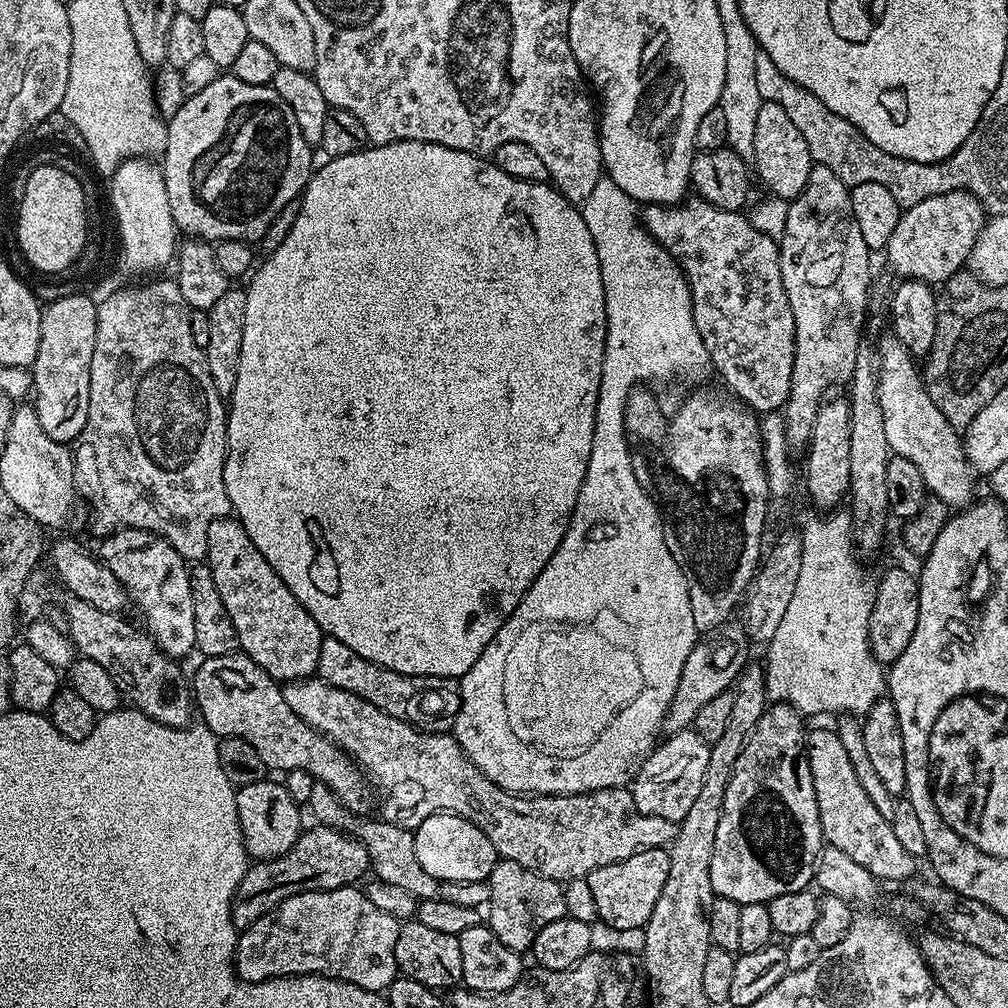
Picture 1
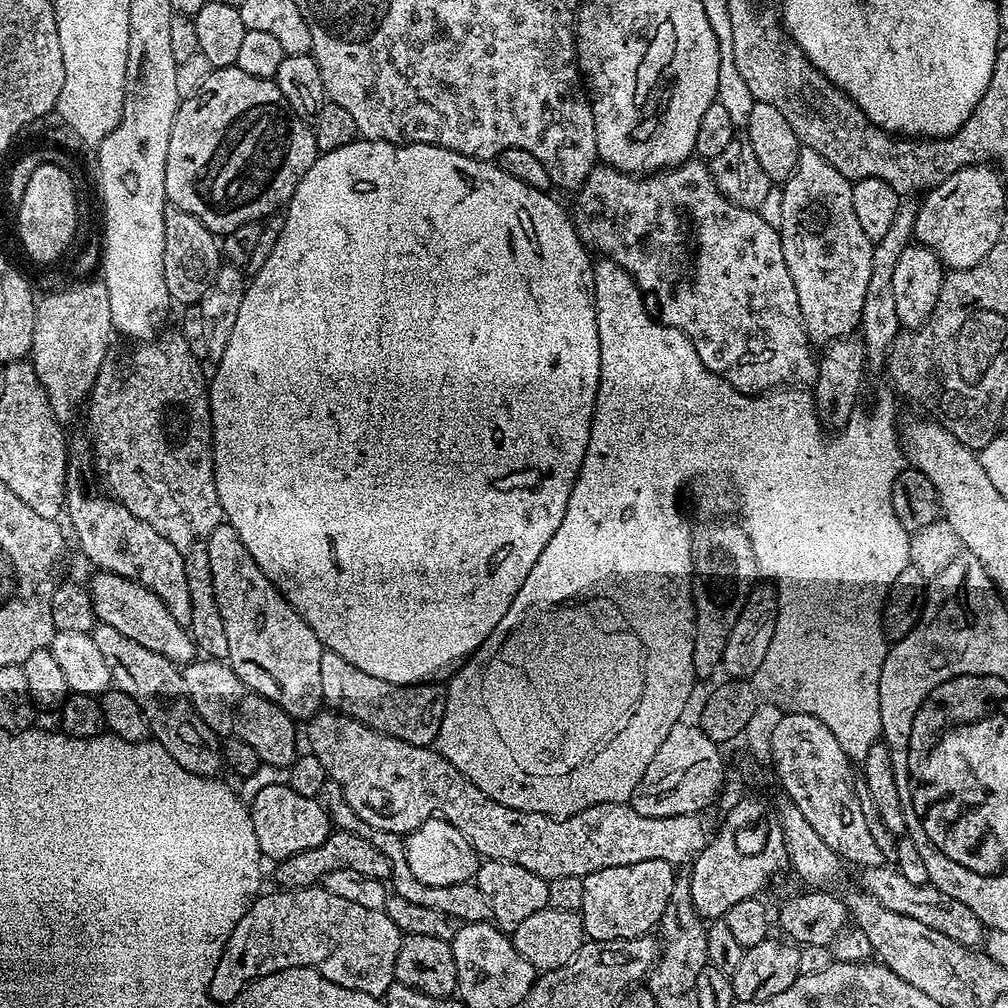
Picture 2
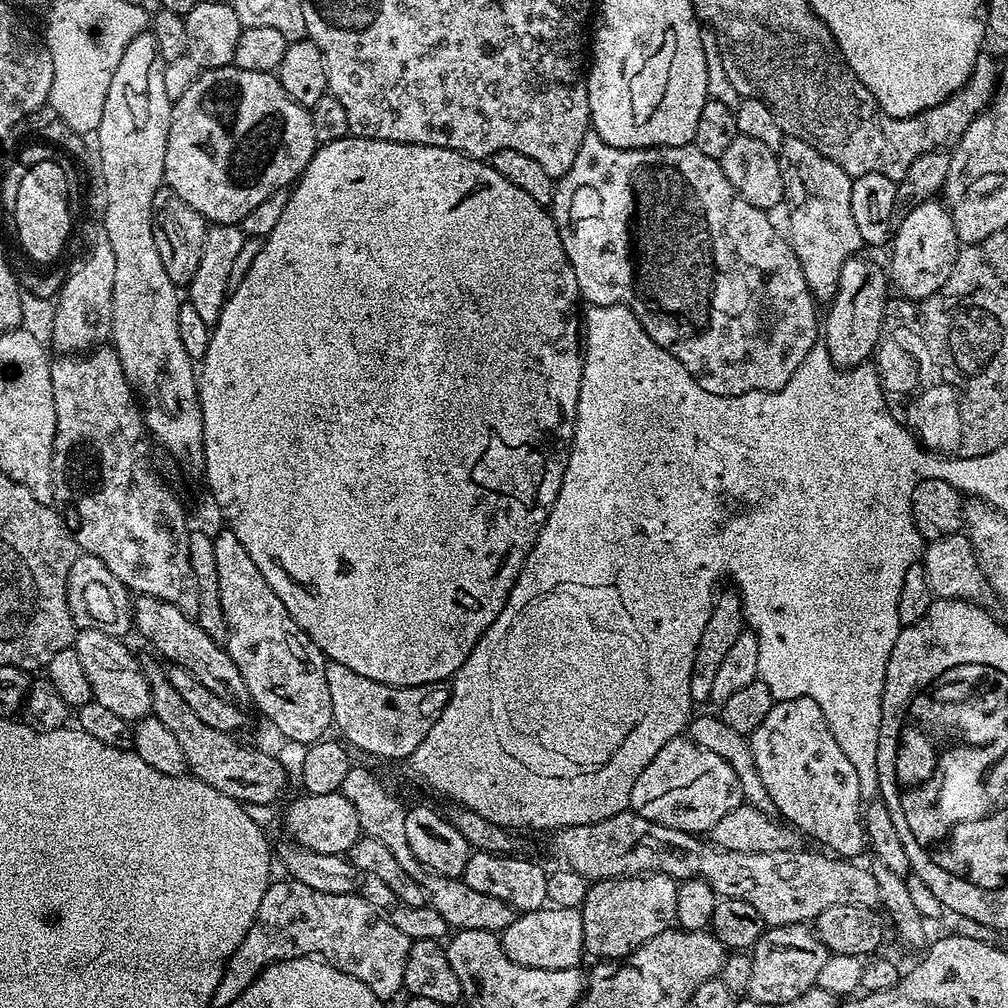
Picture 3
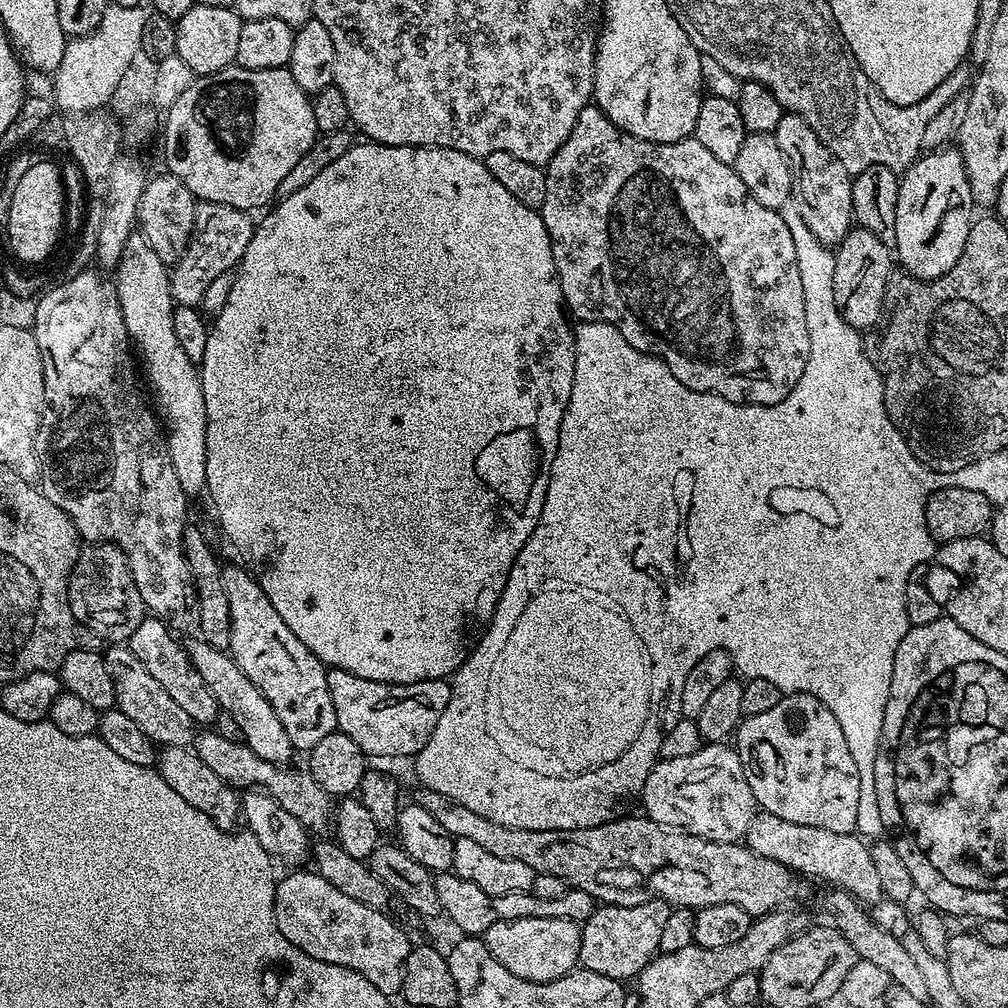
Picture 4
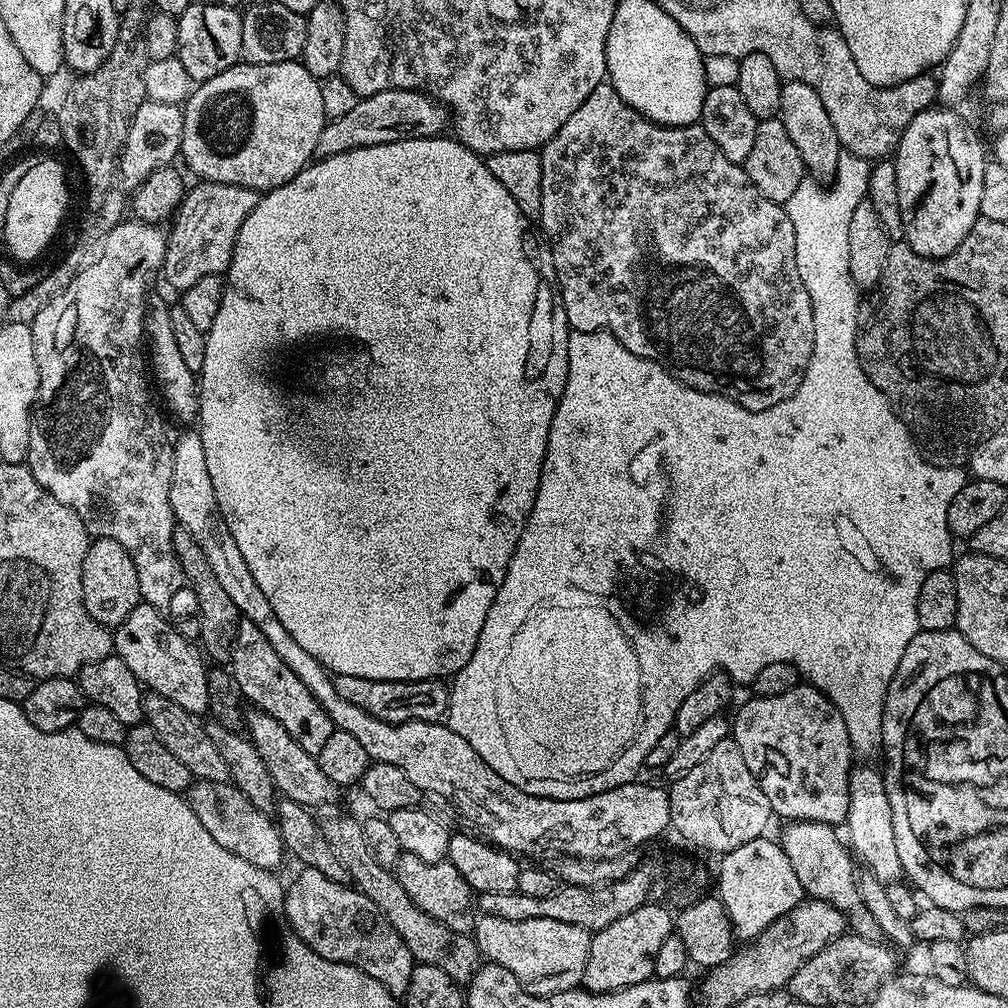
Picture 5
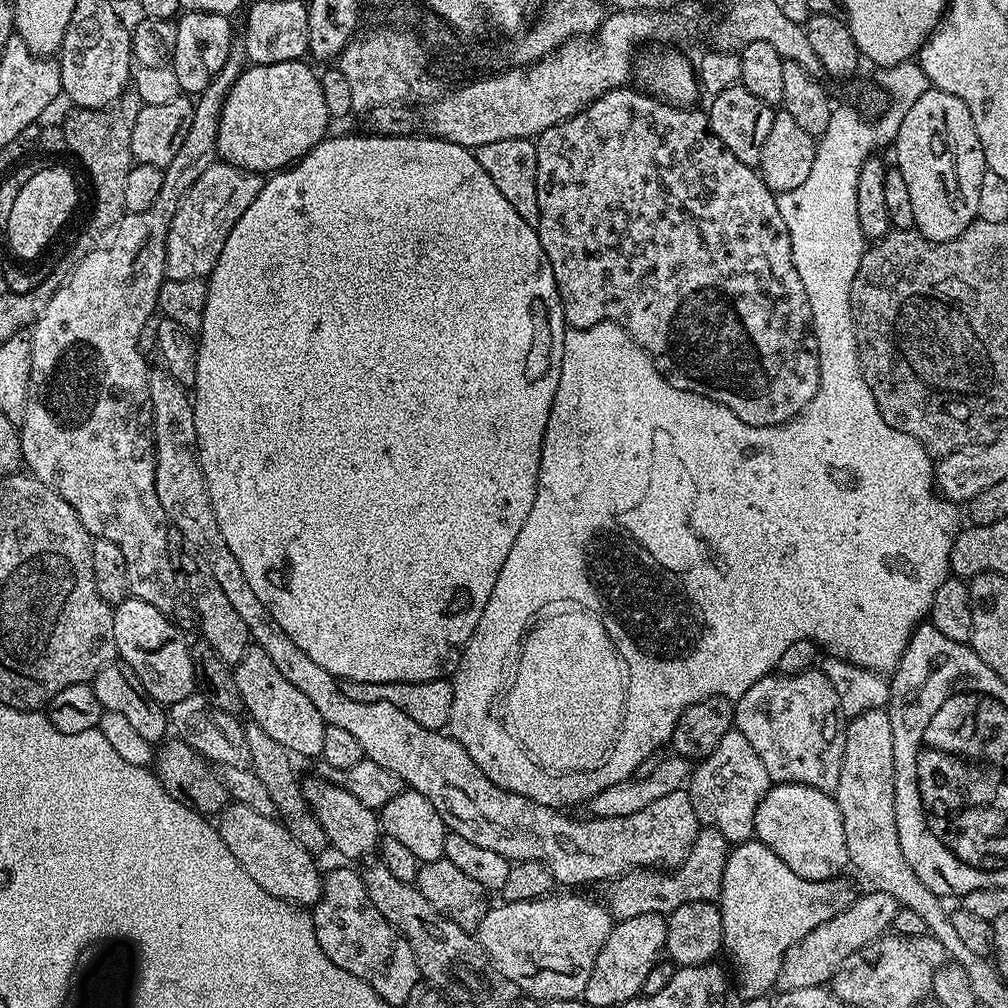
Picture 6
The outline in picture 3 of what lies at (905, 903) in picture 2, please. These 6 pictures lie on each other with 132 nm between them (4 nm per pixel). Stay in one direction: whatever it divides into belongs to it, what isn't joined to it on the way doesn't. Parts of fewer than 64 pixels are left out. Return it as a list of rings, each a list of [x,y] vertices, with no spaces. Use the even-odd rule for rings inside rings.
[[[634,811],[619,812],[614,814],[614,818],[606,818],[602,822],[594,822],[586,826],[570,826],[569,828],[557,828],[551,833],[552,836],[552,852],[557,856],[559,863],[563,867],[574,870],[578,874],[582,874],[589,882],[598,880],[613,880],[619,876],[642,876],[646,872],[665,872],[667,876],[672,877],[677,882],[686,880],[702,879],[707,882],[712,891],[716,893],[717,897],[727,898],[730,900],[741,900],[742,902],[750,902],[750,906],[754,906],[754,910],[758,910],[760,917],[764,919],[765,925],[777,928],[778,926],[786,926],[787,924],[808,924],[815,921],[818,914],[822,914],[822,910],[830,910],[830,906],[846,906],[853,904],[854,906],[866,906],[867,908],[876,908],[880,904],[878,883],[875,881],[875,876],[872,873],[871,867],[856,864],[860,862],[853,862],[848,858],[837,858],[832,854],[825,854],[820,852],[804,852],[805,850],[793,850],[787,852],[786,850],[778,850],[770,854],[762,854],[761,852],[727,852],[725,848],[717,848],[715,844],[709,842],[707,839],[701,838],[699,835],[691,832],[683,832],[682,830],[674,830],[667,828],[661,824],[650,822],[646,818],[642,818]]]

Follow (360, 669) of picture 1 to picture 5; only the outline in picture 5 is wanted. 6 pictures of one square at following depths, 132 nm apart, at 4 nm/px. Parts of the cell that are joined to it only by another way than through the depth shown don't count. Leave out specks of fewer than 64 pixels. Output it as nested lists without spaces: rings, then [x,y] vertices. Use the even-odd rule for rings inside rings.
[[[354,674],[336,676],[334,683],[338,694],[354,706],[362,706],[366,714],[385,720],[391,724],[401,724],[407,720],[439,721],[448,711],[449,685],[440,680],[371,680],[354,678]]]

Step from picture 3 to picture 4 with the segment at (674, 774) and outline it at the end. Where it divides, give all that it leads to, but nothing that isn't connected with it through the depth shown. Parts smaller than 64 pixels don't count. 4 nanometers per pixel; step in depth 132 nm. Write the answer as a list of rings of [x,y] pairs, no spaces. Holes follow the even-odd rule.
[[[724,742],[705,743],[694,754],[686,754],[686,758],[657,759],[644,783],[643,796],[642,812],[649,820],[658,822],[663,828],[674,828],[678,832],[688,832],[703,840],[723,844],[743,841],[758,811],[756,799],[750,790],[750,782],[746,782],[746,770],[742,770],[740,756],[735,747]]]

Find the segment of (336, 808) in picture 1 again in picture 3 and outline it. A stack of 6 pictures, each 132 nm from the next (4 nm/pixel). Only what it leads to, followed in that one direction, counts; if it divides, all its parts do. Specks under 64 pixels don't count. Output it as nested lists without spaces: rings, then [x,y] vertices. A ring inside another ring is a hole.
[[[352,766],[342,781],[339,793],[348,798],[351,805],[357,810],[361,833],[370,838],[378,838],[378,842],[382,842],[382,846],[386,846],[386,850],[390,850],[390,854],[394,854],[398,866],[402,866],[402,870],[406,870],[406,874],[410,874],[410,878],[414,878],[414,882],[418,882],[418,886],[422,886],[427,903],[431,908],[438,910],[438,914],[442,914],[442,918],[446,918],[449,929],[486,930],[503,934],[506,926],[510,926],[510,922],[516,920],[518,915],[516,909],[511,908],[506,902],[502,902],[502,898],[490,898],[490,894],[481,894],[479,890],[466,886],[466,882],[462,878],[432,872],[426,866],[422,866],[422,862],[418,862],[418,858],[414,858],[414,850],[410,850],[410,842],[406,842],[408,808],[394,793],[384,789],[383,782],[370,769]]]

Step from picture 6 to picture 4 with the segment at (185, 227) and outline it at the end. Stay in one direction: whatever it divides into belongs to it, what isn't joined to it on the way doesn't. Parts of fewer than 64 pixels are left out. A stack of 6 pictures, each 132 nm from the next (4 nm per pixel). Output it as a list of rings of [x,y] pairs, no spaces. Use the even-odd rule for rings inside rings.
[[[200,202],[196,206],[196,221],[186,250],[176,264],[171,265],[168,281],[176,304],[200,308],[210,282],[239,265],[242,254],[252,237],[254,220],[243,208],[226,206],[222,202]]]

